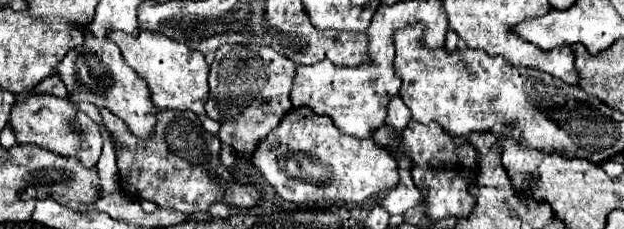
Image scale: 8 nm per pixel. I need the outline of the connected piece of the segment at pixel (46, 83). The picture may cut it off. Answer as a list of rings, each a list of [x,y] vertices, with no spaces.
[[[51,75],[47,79],[43,79],[35,89],[33,93],[49,93],[49,95],[57,95],[57,97],[67,97],[67,91],[63,87],[63,81],[57,77],[57,75]]]

